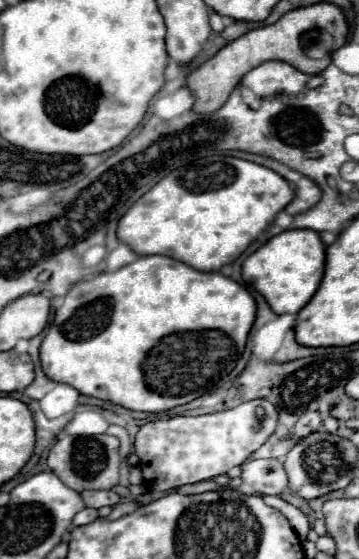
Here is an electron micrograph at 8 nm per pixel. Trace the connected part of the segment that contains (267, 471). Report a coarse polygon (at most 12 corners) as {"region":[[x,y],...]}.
{"region":[[276,458],[244,462],[242,482],[260,496],[288,488]]}

